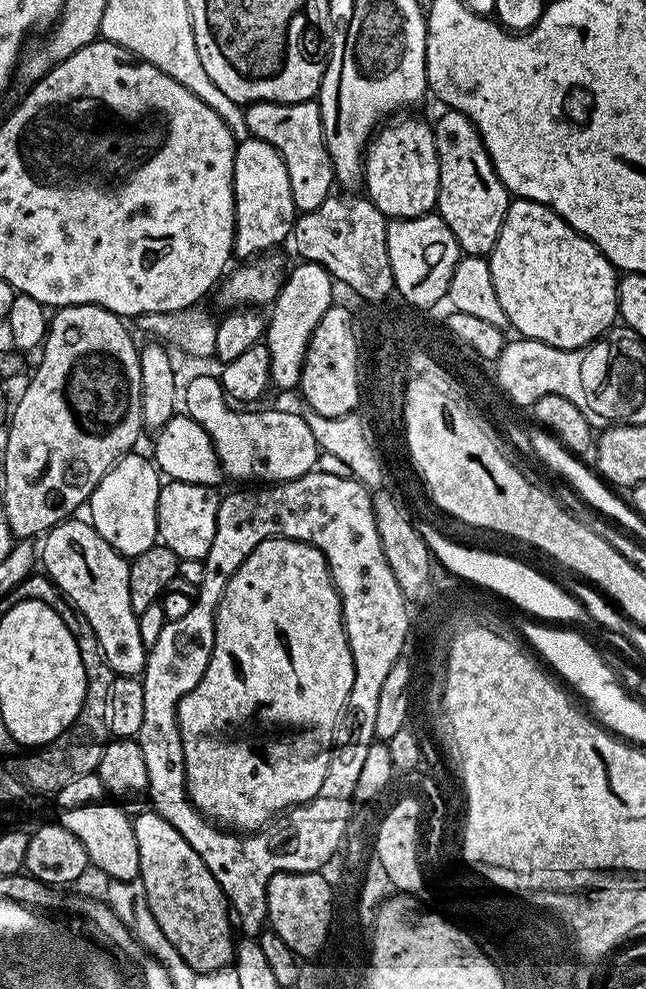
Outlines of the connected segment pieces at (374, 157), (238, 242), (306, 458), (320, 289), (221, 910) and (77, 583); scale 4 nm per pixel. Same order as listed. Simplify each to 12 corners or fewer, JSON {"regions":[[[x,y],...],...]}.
{"regions":[[[395,120],[364,153],[363,191],[392,220],[429,215],[429,121]],[[249,138],[234,154],[233,253],[268,254],[292,235],[284,159]],[[215,375],[182,388],[223,475],[293,480],[318,447],[299,411],[237,410]],[[297,263],[270,305],[272,381],[295,389],[333,307],[332,275]],[[159,812],[132,825],[138,879],[195,973],[234,960],[230,905]],[[87,519],[43,537],[42,568],[118,676],[146,663],[129,561]]]}

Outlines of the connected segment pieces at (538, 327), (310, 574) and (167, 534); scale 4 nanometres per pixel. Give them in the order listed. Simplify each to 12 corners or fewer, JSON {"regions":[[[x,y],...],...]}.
{"regions":[[[513,199],[487,262],[523,339],[584,348],[617,269],[553,208]],[[326,558],[224,584],[181,695],[188,801],[259,832],[326,782],[354,686]],[[161,483],[156,535],[204,560],[218,526],[215,487]]]}

